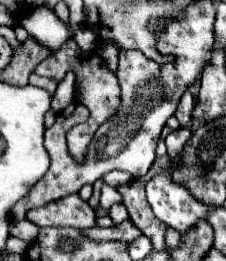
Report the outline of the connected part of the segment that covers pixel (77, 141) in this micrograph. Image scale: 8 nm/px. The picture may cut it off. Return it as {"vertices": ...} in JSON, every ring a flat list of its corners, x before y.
{"vertices":[[70,40,68,46,60,48,54,58,46,58,42,60,38,66,36,66,36,74,38,76,50,76,54,80,62,80,64,74,68,70,74,70,76,72,76,90,78,90,78,100,82,104,86,104,90,108,90,118,88,122,80,124,78,128,72,128,68,132,68,148,72,152,72,156,76,158,76,162,82,162,84,160,84,150,88,148,88,142,92,140,92,134,98,130,100,124,104,124,106,120,110,120,112,116,116,116,120,112,120,86,118,86,118,80,116,76,106,68,104,60,98,56,98,54,92,54,92,52,82,52,78,50,76,42]]}

